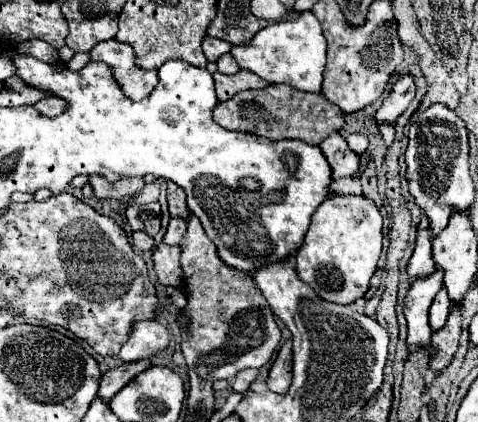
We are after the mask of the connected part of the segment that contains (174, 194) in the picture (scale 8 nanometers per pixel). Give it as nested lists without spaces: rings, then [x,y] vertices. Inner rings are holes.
[[[168,181],[168,209],[170,209],[170,217],[188,219],[188,215],[190,215],[188,207],[186,207],[186,193],[184,193],[184,189],[178,187],[172,181]]]

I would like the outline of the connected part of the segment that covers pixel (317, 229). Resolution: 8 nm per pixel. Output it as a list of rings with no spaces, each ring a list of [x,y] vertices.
[[[332,195],[312,215],[304,243],[296,253],[300,281],[314,287],[316,295],[330,303],[350,305],[364,297],[382,251],[382,215],[378,207],[356,195]]]

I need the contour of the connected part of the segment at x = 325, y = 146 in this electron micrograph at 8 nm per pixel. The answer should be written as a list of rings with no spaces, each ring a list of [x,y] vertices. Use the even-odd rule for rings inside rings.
[[[332,133],[328,139],[324,139],[320,143],[320,149],[326,155],[328,163],[332,165],[334,179],[350,177],[350,175],[354,175],[358,171],[360,155],[350,149],[348,141],[340,133]]]

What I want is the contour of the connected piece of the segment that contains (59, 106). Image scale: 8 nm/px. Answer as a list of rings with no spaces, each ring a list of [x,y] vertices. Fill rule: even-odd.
[[[44,97],[40,99],[36,105],[34,105],[42,115],[48,115],[48,117],[56,117],[60,115],[64,109],[66,109],[66,103],[58,97]]]

